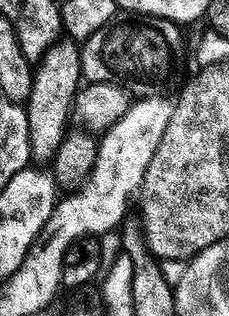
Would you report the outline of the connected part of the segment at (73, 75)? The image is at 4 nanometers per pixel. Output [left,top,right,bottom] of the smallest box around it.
[26,41,82,164]

